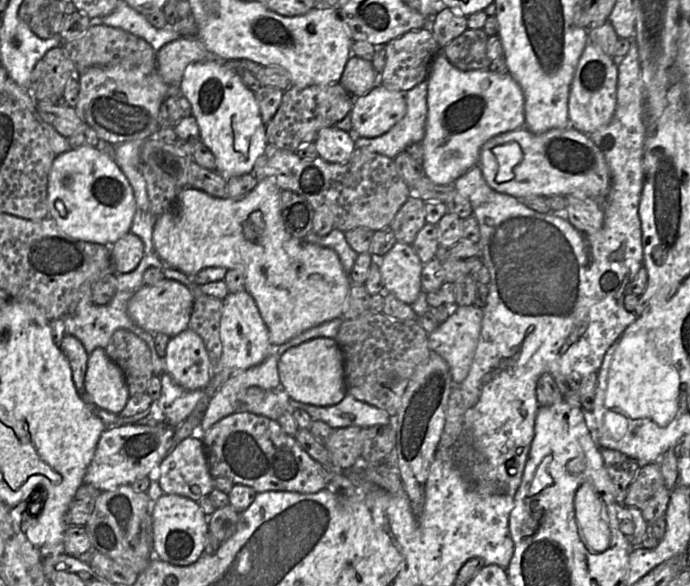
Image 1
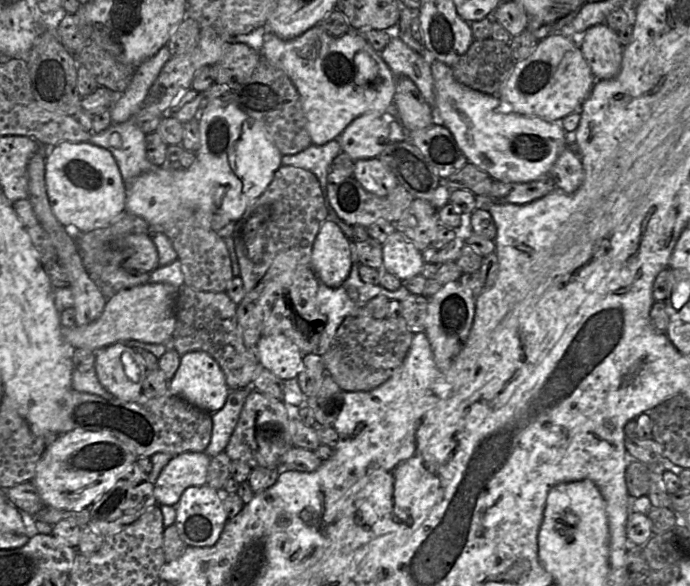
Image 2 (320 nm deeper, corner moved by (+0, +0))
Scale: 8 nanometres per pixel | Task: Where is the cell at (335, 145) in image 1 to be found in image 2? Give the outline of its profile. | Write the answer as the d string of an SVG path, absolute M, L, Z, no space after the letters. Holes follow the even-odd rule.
M378 158L356 160L353 175L364 189L380 197L388 195L400 184Z

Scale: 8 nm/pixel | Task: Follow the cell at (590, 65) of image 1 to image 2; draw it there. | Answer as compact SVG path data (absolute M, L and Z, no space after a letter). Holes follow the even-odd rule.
M605 23L588 28L580 36L580 49L597 80L611 79L618 74L624 47L617 33Z

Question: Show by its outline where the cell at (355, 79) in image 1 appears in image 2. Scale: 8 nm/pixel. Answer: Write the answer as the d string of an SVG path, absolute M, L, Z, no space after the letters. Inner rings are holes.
M433 60L431 70L436 122L450 130L469 163L501 182L527 183L550 175L556 159L568 146L568 134L559 123L512 112L498 95L489 95L459 83L452 68L444 62Z

